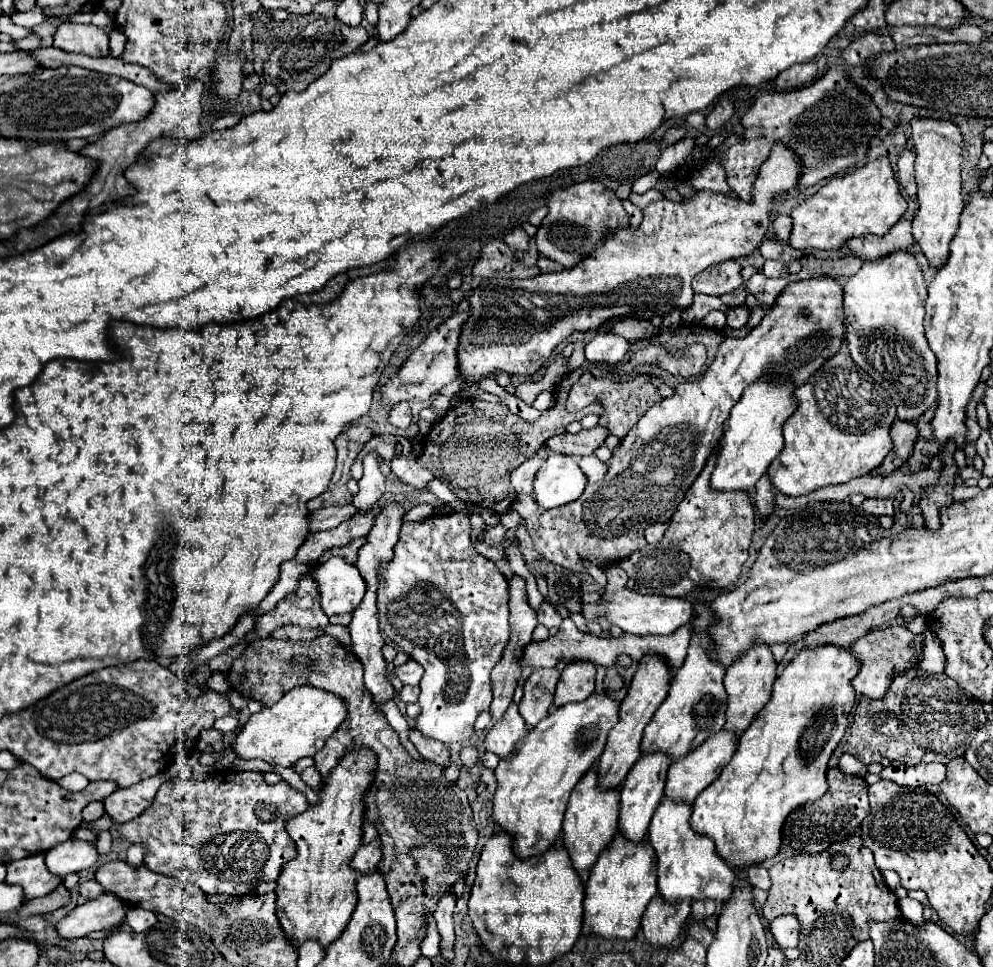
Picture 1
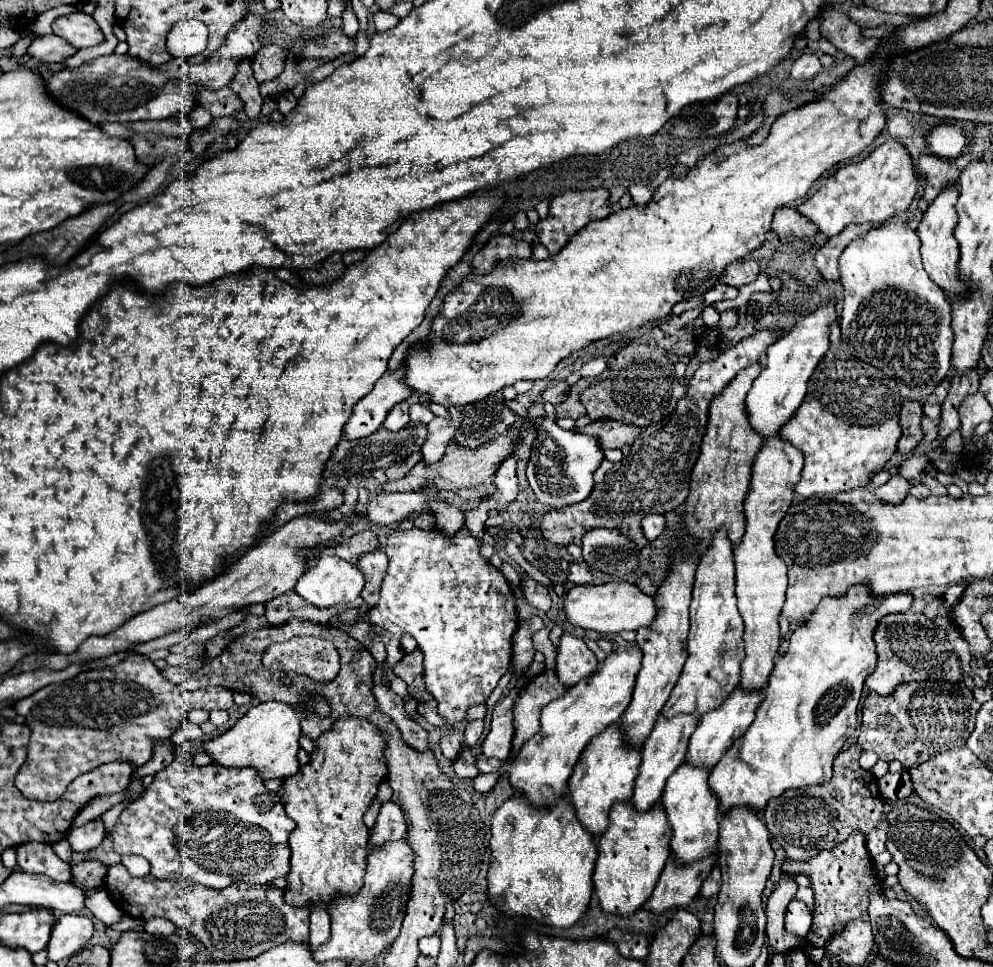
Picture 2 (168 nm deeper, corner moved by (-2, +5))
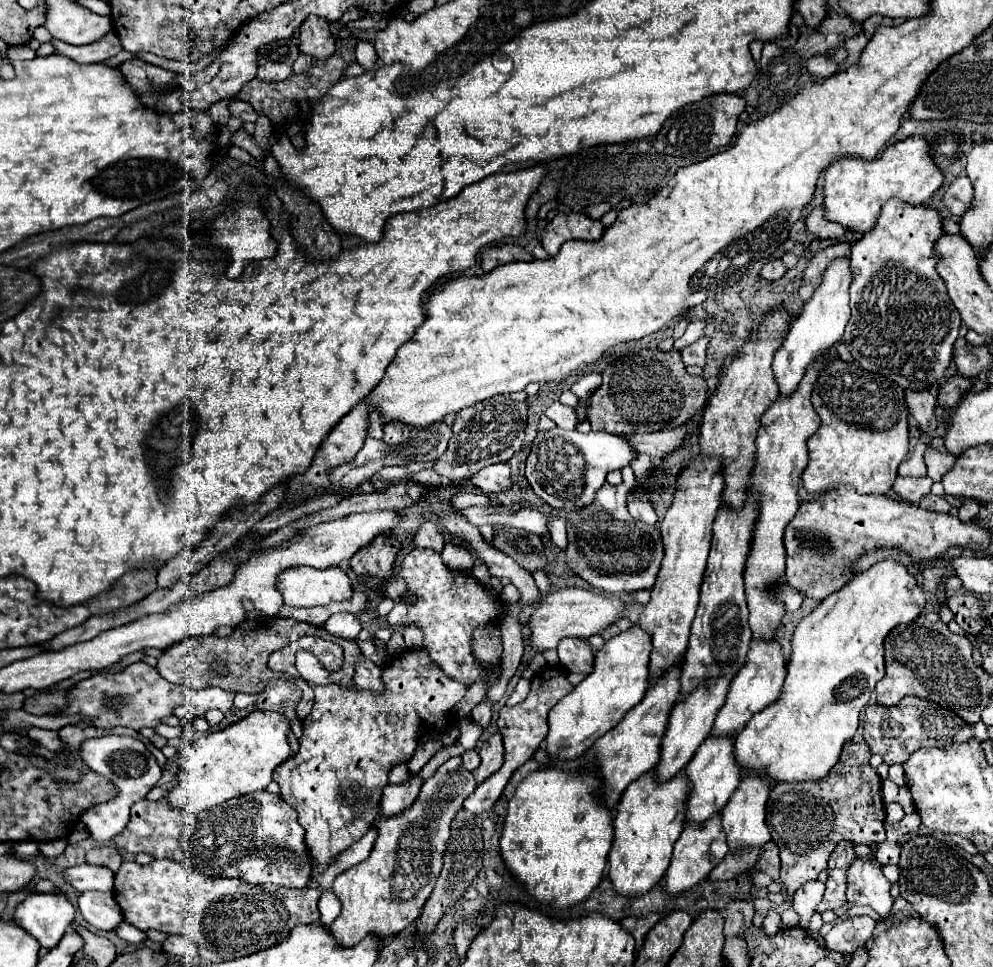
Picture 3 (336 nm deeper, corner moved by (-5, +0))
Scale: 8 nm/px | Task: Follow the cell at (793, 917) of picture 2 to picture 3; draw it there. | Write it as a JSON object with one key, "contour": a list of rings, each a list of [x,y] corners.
{"contour":[[[814,879],[814,881],[808,881],[800,887],[800,891],[796,891],[792,895],[794,899],[794,909],[800,913],[800,927],[808,929],[808,921],[810,917],[814,915],[816,911],[816,905],[822,901],[822,895],[824,895],[824,883]]]}

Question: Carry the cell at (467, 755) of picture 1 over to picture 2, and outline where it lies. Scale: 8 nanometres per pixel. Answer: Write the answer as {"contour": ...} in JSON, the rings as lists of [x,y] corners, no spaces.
{"contour":[[[473,720],[473,722],[469,722],[467,728],[465,728],[465,740],[463,740],[463,744],[465,744],[467,748],[473,748],[473,746],[479,742],[481,732],[483,732],[483,720]]]}

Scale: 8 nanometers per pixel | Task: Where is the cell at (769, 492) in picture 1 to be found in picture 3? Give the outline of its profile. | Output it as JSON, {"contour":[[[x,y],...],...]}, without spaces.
{"contour":[[[830,347],[828,351],[824,351],[818,359],[814,359],[814,363],[808,365],[808,371],[804,373],[804,379],[800,381],[796,391],[790,397],[778,397],[776,403],[772,403],[760,419],[762,427],[756,439],[758,461],[752,471],[754,491],[760,501],[760,517],[754,527],[752,551],[744,569],[746,597],[748,597],[748,609],[750,609],[750,629],[754,637],[772,639],[776,635],[782,615],[786,613],[784,605],[774,599],[768,587],[776,581],[782,581],[782,575],[784,575],[786,551],[784,551],[782,535],[800,505],[798,485],[800,485],[800,475],[804,467],[808,465],[808,451],[806,451],[808,435],[814,435],[820,427],[820,417],[810,403],[812,389],[814,389],[816,379],[820,377],[820,371],[836,359],[838,359],[836,347]]]}

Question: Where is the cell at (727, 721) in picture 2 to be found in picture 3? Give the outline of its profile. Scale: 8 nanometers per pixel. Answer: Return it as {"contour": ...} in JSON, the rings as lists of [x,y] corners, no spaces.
{"contour":[[[776,637],[770,639],[770,641],[766,641],[766,639],[752,639],[750,641],[748,659],[746,659],[744,667],[738,671],[738,675],[734,677],[732,685],[730,685],[728,699],[726,699],[724,707],[720,709],[716,721],[714,721],[712,735],[738,733],[748,723],[748,719],[754,713],[758,713],[760,709],[764,709],[766,705],[776,701],[776,697],[780,695],[784,679],[786,679],[786,659],[782,655],[782,645],[776,641]]]}

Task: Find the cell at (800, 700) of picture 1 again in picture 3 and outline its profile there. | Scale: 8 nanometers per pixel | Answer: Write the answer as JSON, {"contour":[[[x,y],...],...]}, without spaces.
{"contour":[[[886,559],[874,563],[864,573],[856,573],[842,589],[830,593],[810,615],[806,615],[792,637],[792,657],[788,677],[780,697],[752,715],[746,727],[736,735],[736,759],[746,769],[766,769],[770,781],[816,781],[824,779],[838,763],[842,745],[850,741],[858,729],[860,711],[866,707],[876,683],[884,677],[884,639],[894,625],[910,623],[926,605],[926,597],[918,581],[900,561]]]}

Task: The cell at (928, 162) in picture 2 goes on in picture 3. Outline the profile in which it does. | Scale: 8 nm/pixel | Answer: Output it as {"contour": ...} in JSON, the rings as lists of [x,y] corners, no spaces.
{"contour":[[[960,175],[954,179],[954,183],[948,187],[946,195],[944,195],[944,205],[952,215],[964,215],[970,207],[972,207],[972,197],[974,197],[974,189],[972,183],[966,175]]]}

